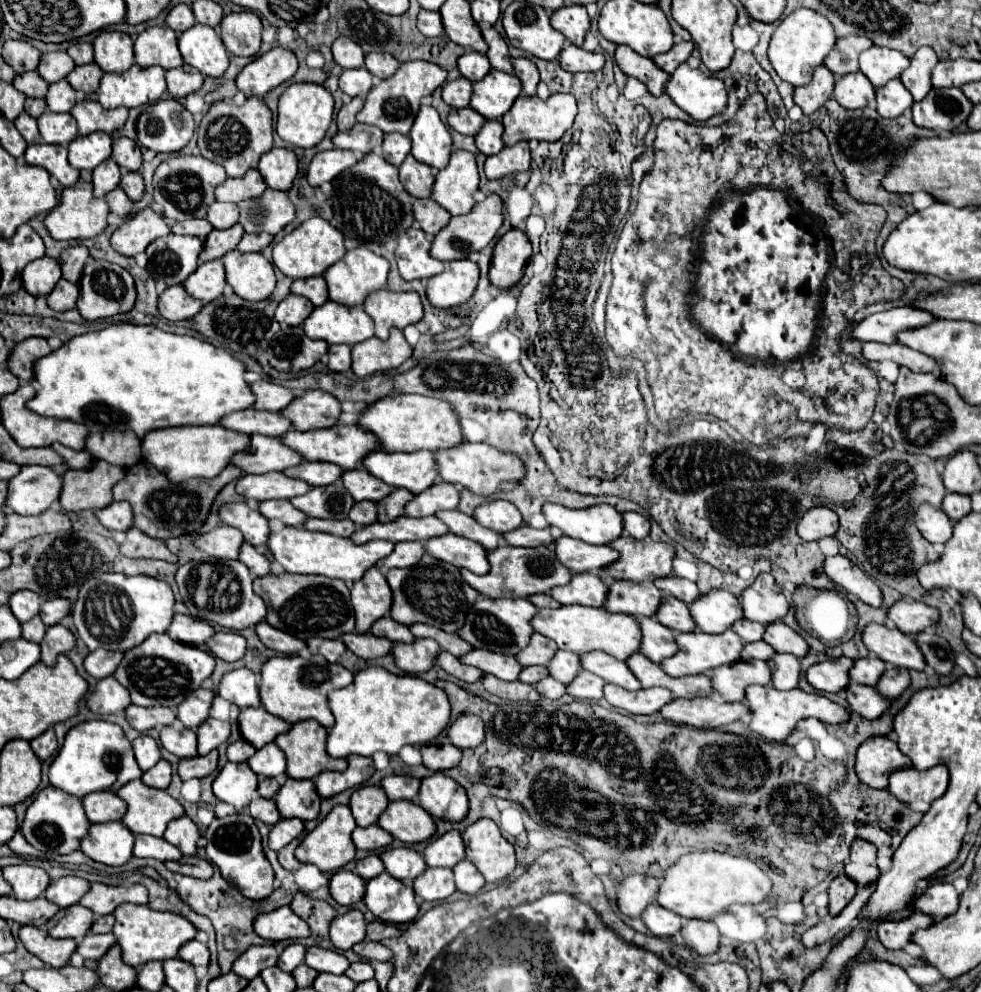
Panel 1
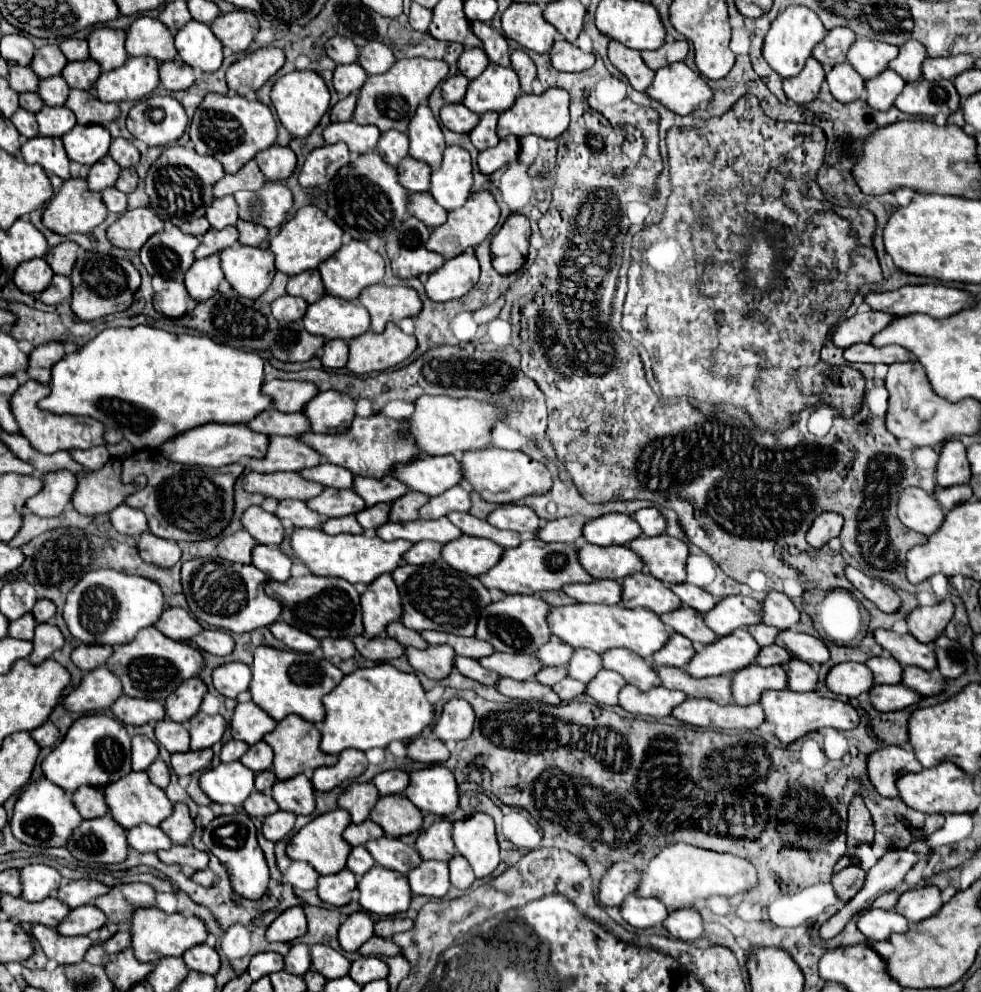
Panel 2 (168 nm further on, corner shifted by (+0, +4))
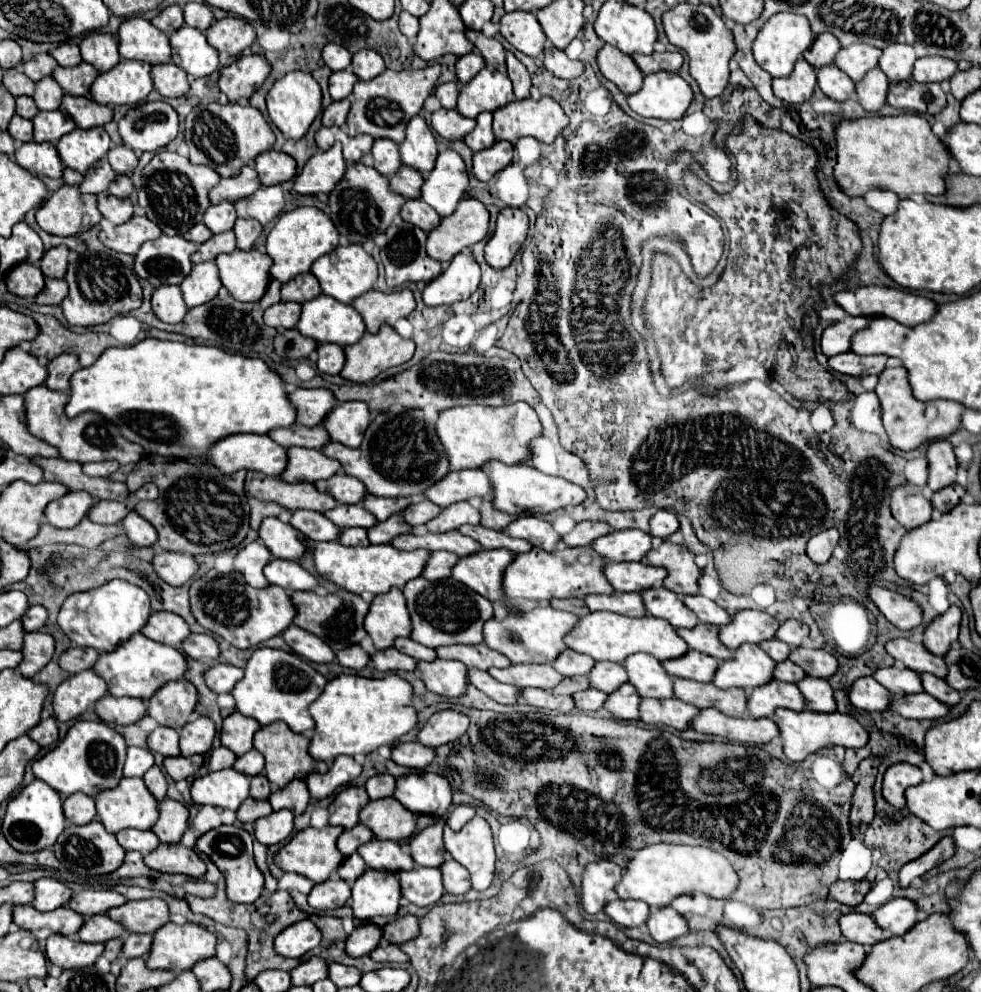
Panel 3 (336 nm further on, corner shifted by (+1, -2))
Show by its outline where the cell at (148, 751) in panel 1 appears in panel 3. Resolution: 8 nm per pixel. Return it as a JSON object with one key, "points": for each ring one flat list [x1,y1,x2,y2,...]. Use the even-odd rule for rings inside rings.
{"points":[[127,748,123,776,143,776,153,766,153,754,147,748]]}

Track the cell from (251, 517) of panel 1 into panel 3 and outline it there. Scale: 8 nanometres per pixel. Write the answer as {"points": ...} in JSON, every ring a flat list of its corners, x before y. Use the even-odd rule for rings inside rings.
{"points":[[265,518,259,536,275,558,301,562,301,558,305,556,307,548,299,532,291,524,281,522,279,518]]}

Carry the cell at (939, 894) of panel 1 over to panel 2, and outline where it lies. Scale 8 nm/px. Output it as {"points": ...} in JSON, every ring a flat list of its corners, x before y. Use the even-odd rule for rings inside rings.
{"points":[[930,884,924,888,914,888,914,890,904,892,894,910,906,916,910,922,920,922,940,912,942,906,944,906,944,900,942,900,940,888]]}

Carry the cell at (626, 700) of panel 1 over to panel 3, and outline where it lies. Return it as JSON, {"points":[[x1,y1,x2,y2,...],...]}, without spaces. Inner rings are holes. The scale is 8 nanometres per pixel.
{"points":[[643,698,641,700,641,720,645,724,663,724,675,730,687,730,691,720,699,714,699,708,685,704,677,698,657,700,657,698]]}

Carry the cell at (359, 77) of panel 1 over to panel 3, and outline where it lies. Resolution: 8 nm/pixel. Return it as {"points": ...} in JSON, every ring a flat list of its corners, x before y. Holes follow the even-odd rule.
{"points":[[351,70,333,72,329,76,329,94,331,94,331,98,333,100,343,100,343,98,351,96,355,82,357,82,357,76]]}

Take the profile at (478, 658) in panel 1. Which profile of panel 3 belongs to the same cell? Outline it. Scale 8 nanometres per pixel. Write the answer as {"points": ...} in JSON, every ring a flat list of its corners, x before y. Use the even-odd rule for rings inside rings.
{"points":[[513,664,509,668,491,668,489,674,503,682,503,684,513,684,519,688,555,688,563,676,551,666,551,664]]}

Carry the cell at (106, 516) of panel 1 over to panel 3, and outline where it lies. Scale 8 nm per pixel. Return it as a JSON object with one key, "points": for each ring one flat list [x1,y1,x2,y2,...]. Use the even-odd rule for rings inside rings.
{"points":[[129,512,129,516,121,524,127,530,127,536,135,546,153,546,157,542,155,528,137,512]]}

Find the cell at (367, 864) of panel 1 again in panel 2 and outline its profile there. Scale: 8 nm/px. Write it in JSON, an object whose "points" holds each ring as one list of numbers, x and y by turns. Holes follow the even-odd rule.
{"points":[[364,846,352,848,352,852,348,856,348,862,346,862,348,870,352,870,356,874,356,878,362,878,374,864,376,864,374,858,368,854,368,850]]}

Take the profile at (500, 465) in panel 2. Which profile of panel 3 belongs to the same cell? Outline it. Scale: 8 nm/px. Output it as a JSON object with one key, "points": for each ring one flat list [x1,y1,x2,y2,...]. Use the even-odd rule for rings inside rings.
{"points":[[489,462,485,466,489,480,493,484,493,504,497,510,503,510,507,514,549,514,555,512,559,508,575,508,579,504,583,504,587,500,587,494,581,486,567,482,563,478,555,478,555,476,547,476,539,470,535,470,529,464,515,464,515,466,507,466,501,462]]}

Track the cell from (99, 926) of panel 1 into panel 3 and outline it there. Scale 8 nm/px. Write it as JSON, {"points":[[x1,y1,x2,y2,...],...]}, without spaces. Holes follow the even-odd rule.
{"points":[[115,938,115,940,107,942,107,944,105,944,105,952,103,952,103,956,105,956,109,962,113,962,113,960,119,956,121,946,123,946,123,940,121,940,121,938]]}

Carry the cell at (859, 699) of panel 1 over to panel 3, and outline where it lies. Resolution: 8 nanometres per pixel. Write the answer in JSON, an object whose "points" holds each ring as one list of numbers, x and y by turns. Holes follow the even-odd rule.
{"points":[[927,692,909,694,905,698,893,698,891,710,913,720,939,720,949,714,949,706,935,700]]}

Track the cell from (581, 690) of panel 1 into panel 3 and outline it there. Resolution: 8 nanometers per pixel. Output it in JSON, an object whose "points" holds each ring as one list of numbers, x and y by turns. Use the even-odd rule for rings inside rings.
{"points":[[623,684,619,690,609,694,605,708,621,720,639,720,639,700,641,696,635,692,633,684]]}

